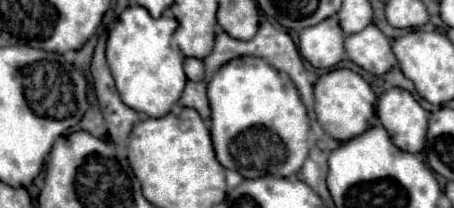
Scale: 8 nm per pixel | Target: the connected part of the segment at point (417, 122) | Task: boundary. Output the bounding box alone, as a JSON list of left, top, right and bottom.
[377,88,427,154]

